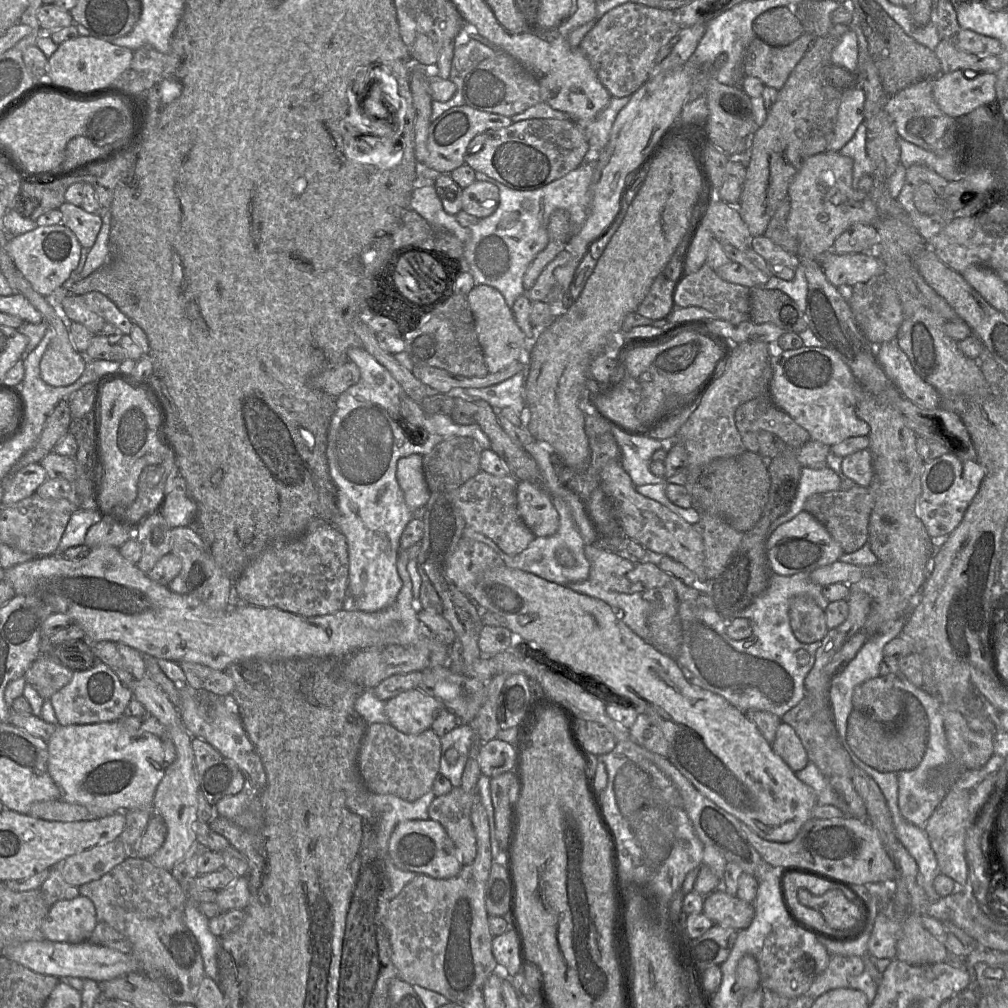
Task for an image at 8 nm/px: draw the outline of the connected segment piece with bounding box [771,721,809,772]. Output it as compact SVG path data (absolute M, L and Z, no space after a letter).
M785 722L779 724L775 740L771 744L773 751L797 772L805 768L809 762L808 754L795 730Z

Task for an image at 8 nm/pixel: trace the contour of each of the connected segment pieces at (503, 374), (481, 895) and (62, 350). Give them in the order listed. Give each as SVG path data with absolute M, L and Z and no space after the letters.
M518 360L496 373L488 373L484 377L464 377L431 366L414 365L411 372L433 391L447 393L453 388L483 388L492 386L512 377L519 371L522 372L522 370L523 363Z
M478 794L470 817L477 841L474 861L463 865L459 874L450 879L435 879L425 874L415 876L390 901L385 919L391 958L398 977L411 985L420 985L443 995L449 1003L461 1003L473 991L481 989L492 973L502 973L492 954L493 935L485 907L485 887L492 865L492 849L488 817Z
M18 273L18 277L16 277L15 293L21 293L42 314L48 327L55 330L55 336L49 343L40 362L41 378L45 383L54 387L68 386L76 382L85 370L88 359L83 353L76 350L71 341L68 331L71 321L63 315L61 303L57 306L56 311L47 298L35 291L30 282L21 273Z

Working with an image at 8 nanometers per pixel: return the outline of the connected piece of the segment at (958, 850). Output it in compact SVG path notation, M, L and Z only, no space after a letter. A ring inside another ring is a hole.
M978 769L966 771L949 788L924 825L941 873L952 878L958 887L964 887L968 879L964 847L966 830L990 796L996 777L997 772L978 772Z

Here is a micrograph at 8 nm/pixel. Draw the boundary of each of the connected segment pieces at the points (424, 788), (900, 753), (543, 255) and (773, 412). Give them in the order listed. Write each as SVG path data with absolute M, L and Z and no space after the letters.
M390 723L369 724L358 753L358 769L366 788L375 794L392 794L413 802L431 791L439 773L441 742L428 729L421 734L406 734Z
M905 691L905 697L901 696L900 701L896 701L896 706L898 707L896 712L889 718L877 719L872 714L866 714L859 710L852 710L848 716L846 730L848 745L861 761L880 772L915 769L922 761L928 741L929 721L920 701Z
M556 209L549 218L547 227L549 243L529 265L523 276L524 291L527 292L535 284L545 266L561 252L570 238L571 219L568 211Z
M760 396L741 404L735 412L735 422L748 451L758 453L758 433L769 431L787 446L799 448L811 440L809 432L779 409L770 396Z

